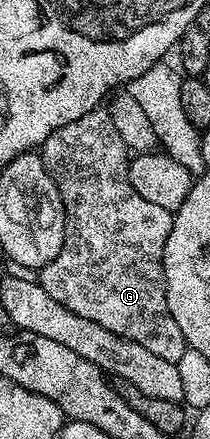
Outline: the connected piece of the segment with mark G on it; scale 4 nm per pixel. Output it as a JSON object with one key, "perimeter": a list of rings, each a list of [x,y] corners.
{"perimeter":[[[99,107],[88,111],[88,115],[80,115],[80,119],[72,123],[64,123],[64,127],[48,135],[40,147],[40,156],[60,191],[66,212],[66,234],[60,255],[56,255],[56,259],[37,274],[38,284],[52,295],[52,299],[56,299],[56,303],[68,307],[68,311],[140,343],[140,347],[148,347],[148,351],[152,351],[152,355],[160,355],[160,359],[178,362],[188,346],[180,327],[176,327],[176,319],[172,319],[172,311],[168,311],[162,266],[164,243],[168,243],[168,235],[172,231],[174,213],[164,207],[156,207],[156,203],[148,203],[148,199],[141,197],[132,187],[131,158],[109,112]]]}

